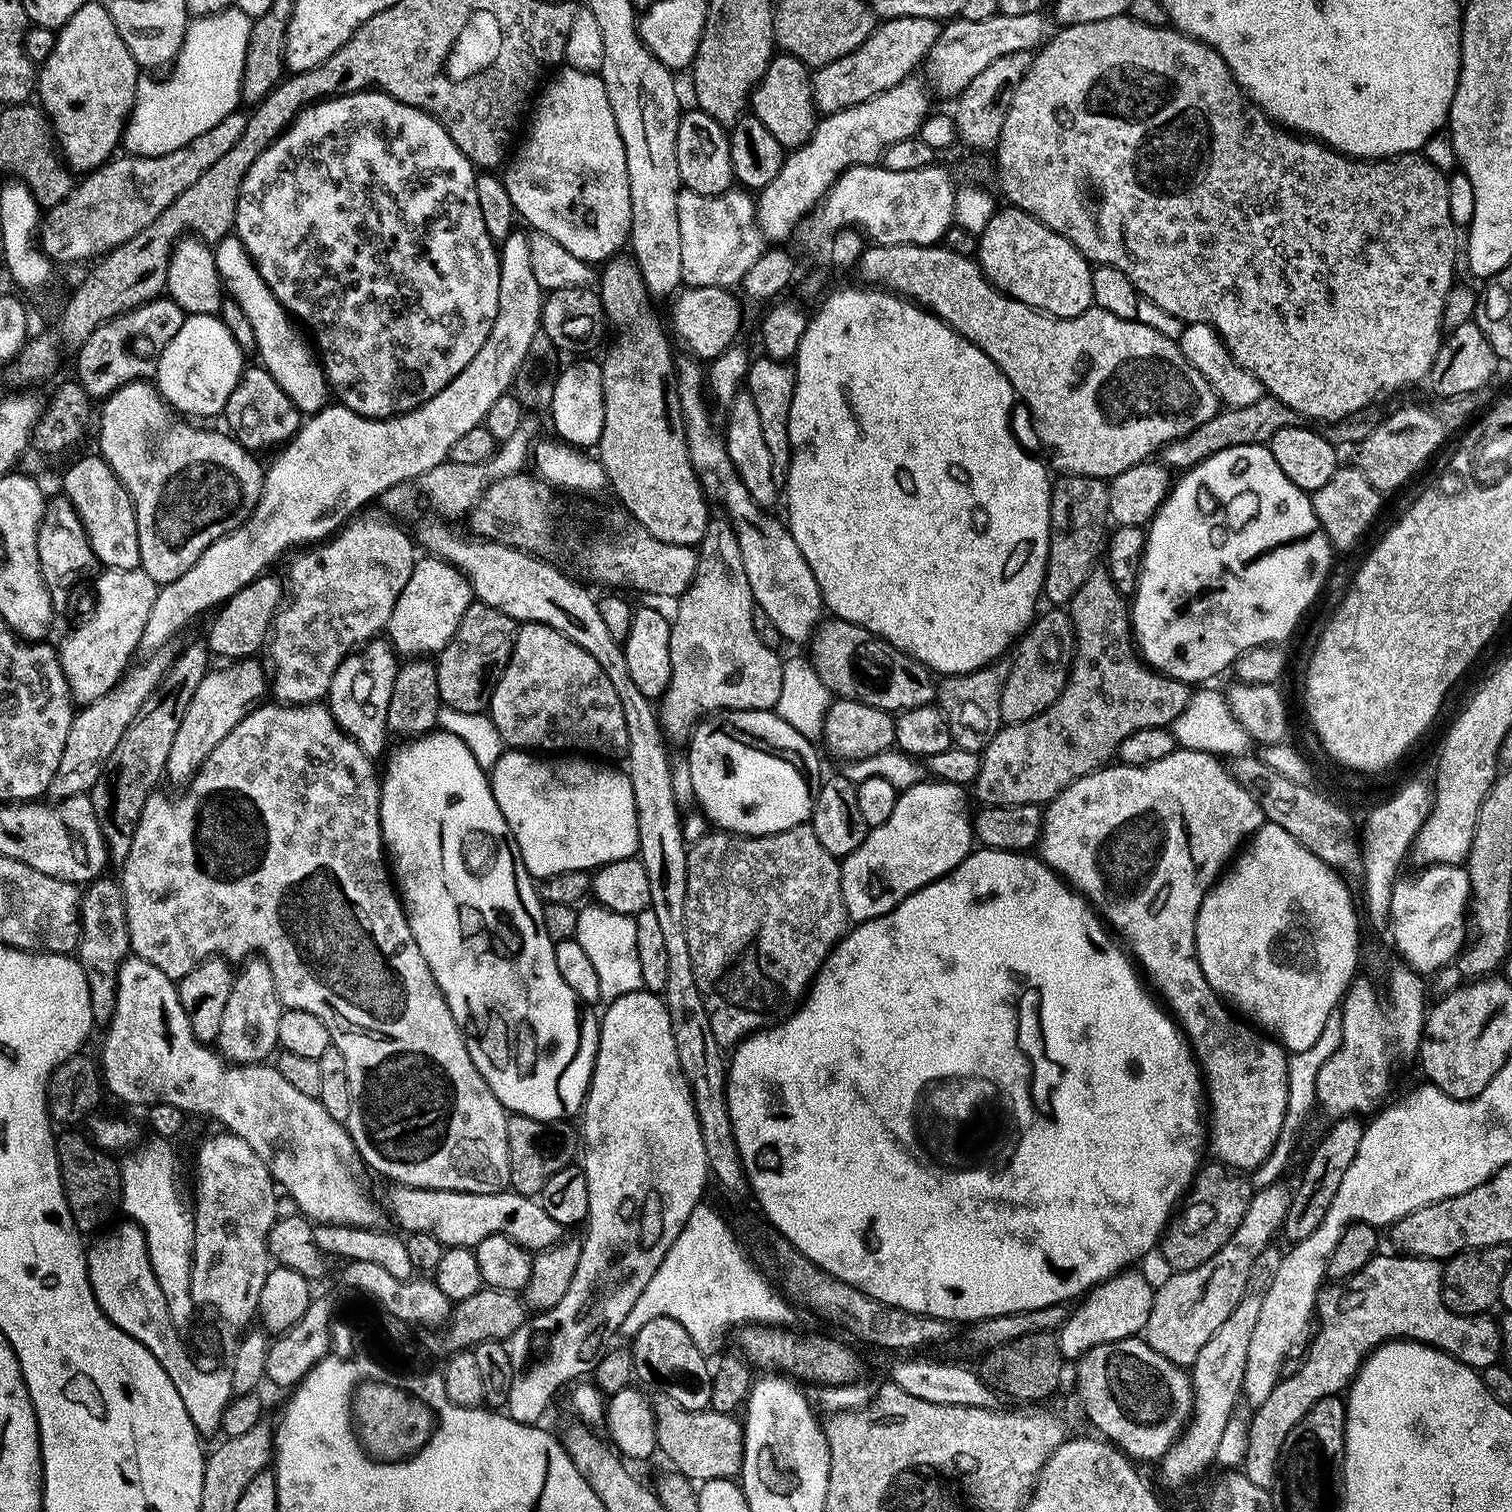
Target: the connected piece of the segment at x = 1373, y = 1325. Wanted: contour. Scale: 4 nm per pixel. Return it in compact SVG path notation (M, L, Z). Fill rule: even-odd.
M1377 1254L1362 1270L1349 1276L1346 1283L1329 1283L1317 1293L1315 1313L1320 1328L1299 1372L1282 1378L1266 1402L1255 1407L1253 1412L1256 1413L1251 1413L1248 1421L1248 1445L1242 1471L1254 1486L1271 1489L1275 1485L1286 1434L1298 1426L1310 1406L1324 1397L1345 1391L1365 1357L1391 1339L1431 1344L1477 1370L1501 1363L1499 1323L1488 1314L1463 1316L1446 1306L1440 1285L1444 1276L1441 1261L1395 1255Z

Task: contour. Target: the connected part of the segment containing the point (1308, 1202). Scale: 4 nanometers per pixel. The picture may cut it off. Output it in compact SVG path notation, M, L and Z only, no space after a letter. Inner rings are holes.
M1346 1116L1337 1119L1328 1128L1328 1133L1316 1144L1316 1149L1308 1156L1304 1164L1304 1173L1300 1176L1300 1185L1295 1186L1291 1193L1289 1212L1286 1214L1282 1236L1288 1242L1302 1238L1310 1238L1314 1230L1326 1218L1326 1210L1330 1210L1330 1202L1334 1202L1334 1194L1338 1194L1338 1186L1342 1186L1342 1178L1346 1170L1350 1170L1350 1162L1354 1162L1354 1154L1358 1154L1358 1142L1362 1142L1365 1130L1363 1123L1359 1124L1356 1116Z

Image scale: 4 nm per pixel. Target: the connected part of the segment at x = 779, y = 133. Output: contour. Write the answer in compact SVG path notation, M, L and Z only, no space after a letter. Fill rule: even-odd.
M787 54L773 55L763 80L752 92L750 112L760 119L762 126L766 126L770 134L774 134L774 138L778 138L784 149L801 148L810 138L810 134L814 134L818 119L816 101L812 98L812 77L808 65Z

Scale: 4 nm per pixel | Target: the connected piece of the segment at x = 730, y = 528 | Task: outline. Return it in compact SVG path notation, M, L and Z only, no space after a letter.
M713 515L706 526L706 534L702 534L698 545L698 566L696 567L696 576L692 579L692 585L678 597L675 601L676 616L672 620L672 629L670 630L670 662L672 663L672 677L668 683L668 689L664 691L662 699L658 704L658 715L660 718L660 726L664 729L665 737L669 741L681 740L681 742L689 739L690 733L696 727L698 721L705 714L727 710L729 712L766 712L775 709L779 702L779 695L782 691L782 656L781 653L774 648L767 648L762 642L762 638L758 638L758 634L754 634L754 622L752 621L752 610L754 601L752 591L750 590L750 582L746 582L746 570L744 563L740 557L740 547L738 546L738 538L736 530L727 515Z

